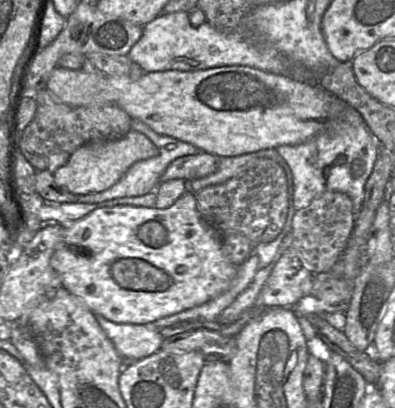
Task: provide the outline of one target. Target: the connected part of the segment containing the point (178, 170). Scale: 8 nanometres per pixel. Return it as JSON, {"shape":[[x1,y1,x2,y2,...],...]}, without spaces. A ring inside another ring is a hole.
{"shape":[[207,152,182,156,169,164,161,176,161,182,166,182,171,179,191,181,203,178,214,173,217,167,217,157]]}

